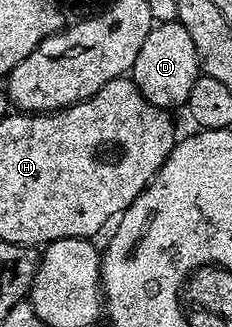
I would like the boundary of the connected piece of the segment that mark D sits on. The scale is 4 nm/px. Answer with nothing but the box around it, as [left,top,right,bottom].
[132,21,199,108]

